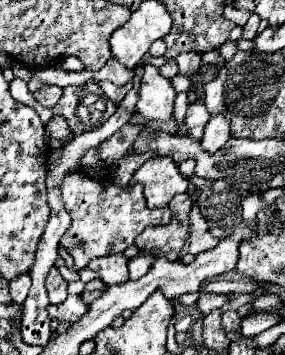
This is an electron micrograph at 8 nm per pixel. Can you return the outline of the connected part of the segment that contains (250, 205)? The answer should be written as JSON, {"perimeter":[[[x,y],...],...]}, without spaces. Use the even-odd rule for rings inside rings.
{"perimeter":[[[243,195],[243,201],[241,201],[241,207],[243,207],[243,219],[245,221],[255,221],[255,215],[259,209],[263,209],[267,203],[263,203],[257,195]]]}

